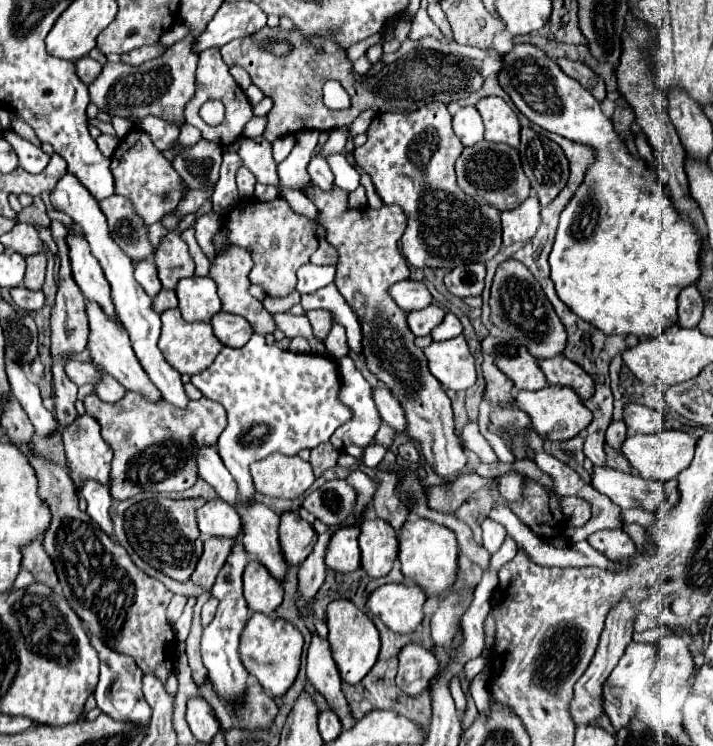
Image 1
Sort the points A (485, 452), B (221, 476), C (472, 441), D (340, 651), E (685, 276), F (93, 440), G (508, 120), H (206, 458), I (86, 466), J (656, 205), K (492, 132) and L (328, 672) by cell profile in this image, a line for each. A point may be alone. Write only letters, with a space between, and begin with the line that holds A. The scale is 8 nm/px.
A C
B H
D
E J
F I
G K
L

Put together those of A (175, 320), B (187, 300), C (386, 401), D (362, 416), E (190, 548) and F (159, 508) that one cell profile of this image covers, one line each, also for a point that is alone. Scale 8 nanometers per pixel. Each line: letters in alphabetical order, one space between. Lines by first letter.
A
B
C
D
E F

